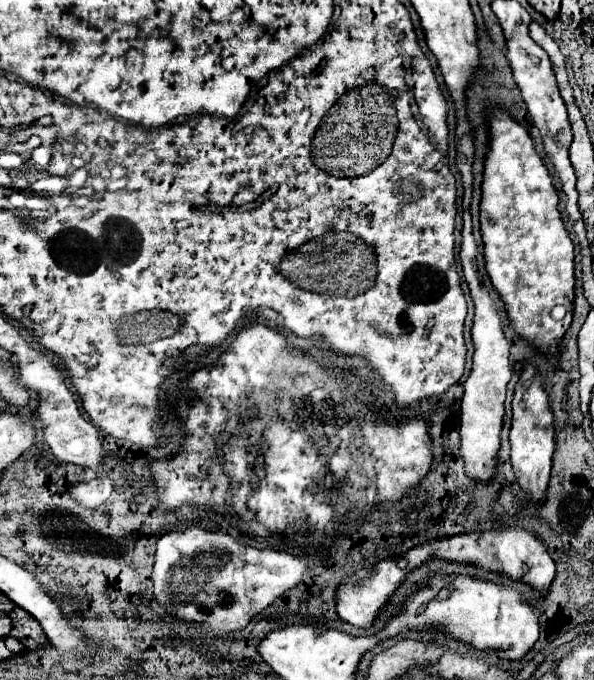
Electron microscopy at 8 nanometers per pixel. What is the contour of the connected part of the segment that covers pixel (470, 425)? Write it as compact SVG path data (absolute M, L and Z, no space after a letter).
M465 202L463 210L463 242L461 242L461 266L465 280L471 290L471 298L475 304L475 320L473 320L473 368L469 378L465 380L463 400L461 400L461 456L465 460L467 476L473 480L489 482L493 478L493 468L497 464L497 450L499 450L499 432L503 424L503 402L507 394L507 382L511 378L509 368L509 342L503 334L503 320L499 318L497 306L487 288L483 288L479 274L477 274L477 246L471 234L471 214Z

